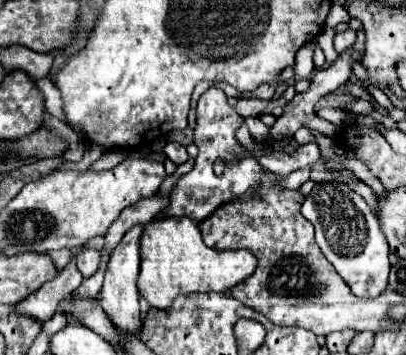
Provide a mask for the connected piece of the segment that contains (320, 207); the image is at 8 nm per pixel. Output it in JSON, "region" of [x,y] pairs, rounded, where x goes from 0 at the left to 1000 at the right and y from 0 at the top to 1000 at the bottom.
{"region":[[[776,515],[771,538],[751,555],[751,572],[741,583],[741,600],[751,617],[761,617],[776,639],[776,679],[805,735],[830,758],[830,769],[855,792],[865,820],[879,837],[929,837],[953,808],[953,775],[958,775],[958,690],[943,668],[943,645],[933,628],[933,611],[919,600],[909,572],[874,544],[850,515]]]}

